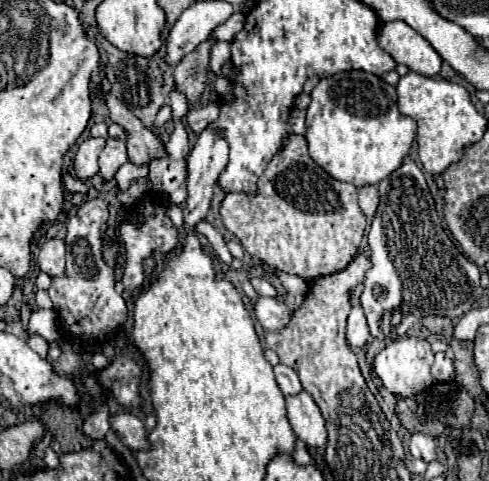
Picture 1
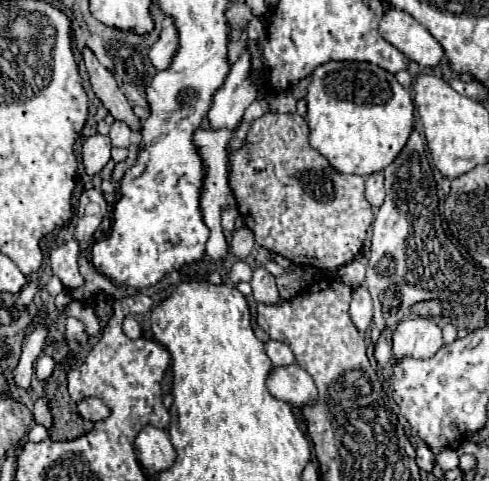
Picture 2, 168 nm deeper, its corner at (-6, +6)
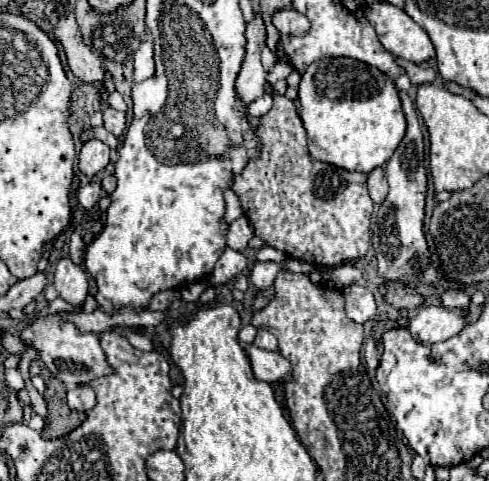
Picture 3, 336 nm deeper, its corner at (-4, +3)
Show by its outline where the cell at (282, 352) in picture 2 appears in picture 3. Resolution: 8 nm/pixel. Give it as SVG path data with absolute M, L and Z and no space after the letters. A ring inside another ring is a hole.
M259 329L257 331L257 337L253 341L257 347L261 349L269 349L269 351L277 351L277 339L275 335L271 335L267 329Z

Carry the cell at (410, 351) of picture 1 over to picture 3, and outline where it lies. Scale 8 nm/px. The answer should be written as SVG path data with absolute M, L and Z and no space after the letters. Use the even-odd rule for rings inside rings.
M443 305L421 307L417 315L409 319L409 331L423 345L433 345L457 335L469 323L469 313L463 309L447 309Z

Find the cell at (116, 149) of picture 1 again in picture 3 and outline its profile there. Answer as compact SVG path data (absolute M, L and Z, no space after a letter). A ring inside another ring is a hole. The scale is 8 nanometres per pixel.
M111 107L103 109L103 127L111 131L115 137L121 137L125 131L125 113L115 111Z

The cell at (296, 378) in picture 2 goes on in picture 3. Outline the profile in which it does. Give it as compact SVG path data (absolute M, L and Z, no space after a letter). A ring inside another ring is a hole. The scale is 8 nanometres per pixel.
M253 343L243 345L243 349L245 349L245 353L249 355L251 369L253 369L255 377L257 377L259 381L273 383L273 381L289 379L291 365L289 365L289 361L287 361L281 353L261 349L261 347L253 345Z

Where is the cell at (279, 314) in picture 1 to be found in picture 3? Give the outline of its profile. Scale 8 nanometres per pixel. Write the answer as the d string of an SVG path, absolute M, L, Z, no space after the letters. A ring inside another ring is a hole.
M255 261L253 269L251 269L251 283L257 287L257 289L267 289L273 285L277 273L283 269L283 263L275 263L275 261L267 261L267 263L261 263L261 261Z

